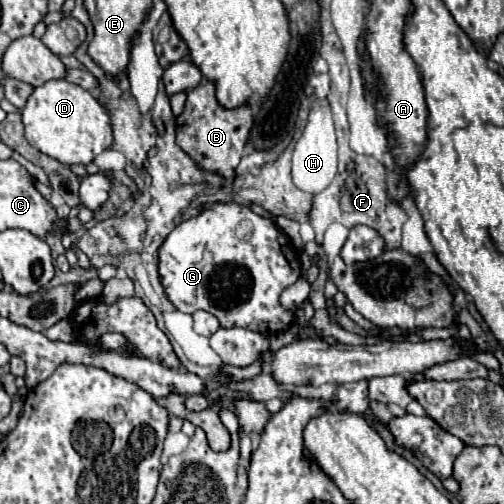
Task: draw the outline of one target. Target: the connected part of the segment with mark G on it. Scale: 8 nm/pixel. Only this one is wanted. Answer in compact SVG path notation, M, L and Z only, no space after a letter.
M214 203L200 215L182 221L158 249L158 275L166 297L182 313L204 309L218 317L222 327L244 327L262 335L274 335L294 323L294 311L280 305L280 293L300 277L296 251L274 221L252 213L246 205Z

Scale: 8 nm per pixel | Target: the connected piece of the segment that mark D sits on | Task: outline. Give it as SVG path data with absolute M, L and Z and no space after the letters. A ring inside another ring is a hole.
M66 79L48 81L34 89L22 109L26 141L38 151L66 165L88 165L104 149L112 147L112 123L104 105L86 89Z

